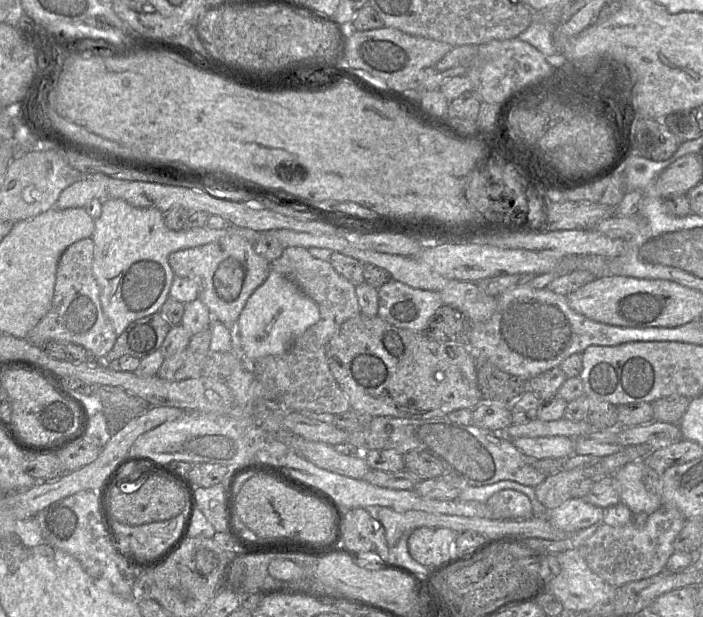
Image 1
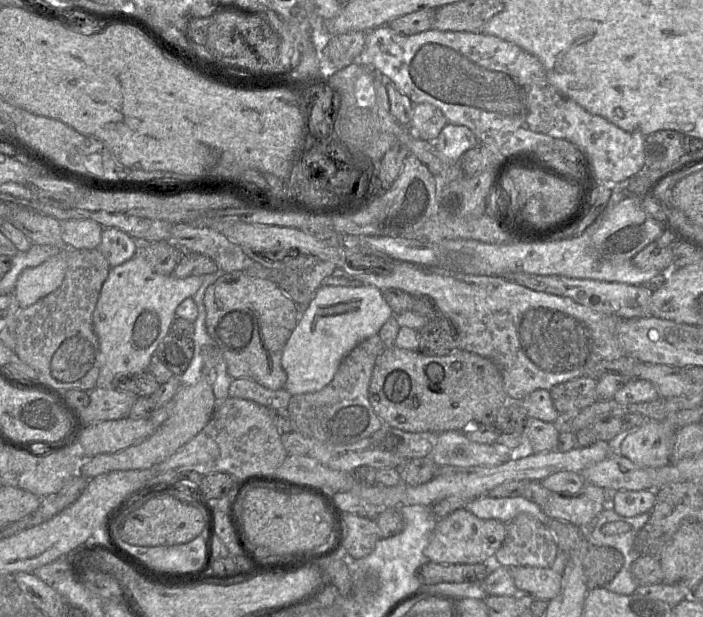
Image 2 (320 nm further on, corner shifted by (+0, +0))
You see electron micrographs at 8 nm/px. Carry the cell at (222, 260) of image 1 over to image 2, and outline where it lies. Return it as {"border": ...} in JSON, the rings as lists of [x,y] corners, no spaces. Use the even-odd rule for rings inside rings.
{"border":[[[242,271],[221,275],[204,295],[206,327],[220,348],[232,379],[252,379],[271,390],[283,389],[287,374],[282,367],[283,349],[298,323],[298,305],[272,280],[252,277]]]}

